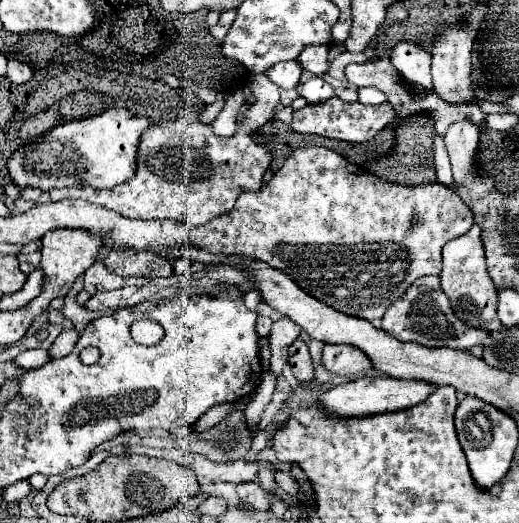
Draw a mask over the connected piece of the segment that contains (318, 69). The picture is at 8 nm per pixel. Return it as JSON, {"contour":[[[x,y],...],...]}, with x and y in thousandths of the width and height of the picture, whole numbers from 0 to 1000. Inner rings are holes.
{"contour":[[[590,88],[572,117],[592,136],[617,145],[632,136],[632,88]]]}

